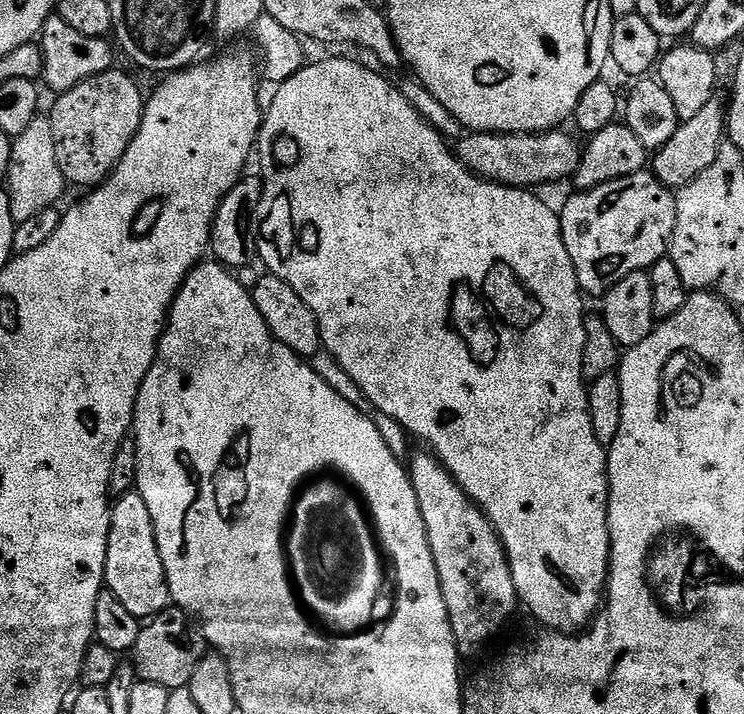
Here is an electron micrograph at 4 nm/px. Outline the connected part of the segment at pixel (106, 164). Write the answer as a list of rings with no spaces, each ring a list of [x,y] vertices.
[[[109,70],[94,78],[86,78],[69,92],[61,92],[55,97],[56,105],[53,106],[52,112],[50,111],[54,146],[58,154],[58,166],[69,185],[81,184],[84,190],[88,190],[103,184],[111,176],[112,171],[120,165],[120,160],[126,154],[130,142],[134,142],[138,134],[144,117],[145,93],[140,93],[134,77],[116,71]]]

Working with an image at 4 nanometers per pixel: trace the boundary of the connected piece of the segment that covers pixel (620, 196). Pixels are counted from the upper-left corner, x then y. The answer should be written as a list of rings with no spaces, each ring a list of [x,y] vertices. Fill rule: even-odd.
[[[645,170],[597,188],[573,191],[559,217],[566,254],[574,262],[581,293],[600,298],[622,278],[651,269],[669,255],[676,225],[676,197],[673,189]]]

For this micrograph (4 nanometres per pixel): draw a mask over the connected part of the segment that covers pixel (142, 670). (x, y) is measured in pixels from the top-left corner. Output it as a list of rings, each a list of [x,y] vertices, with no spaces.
[[[169,606],[163,608],[141,627],[138,642],[132,647],[130,659],[136,667],[135,675],[139,679],[154,682],[158,686],[171,690],[187,688],[194,666],[198,666],[198,662],[205,654],[206,641],[203,631],[193,623],[187,612]]]

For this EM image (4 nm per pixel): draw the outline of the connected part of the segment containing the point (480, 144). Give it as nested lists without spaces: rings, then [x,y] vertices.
[[[565,130],[551,132],[468,132],[460,137],[454,151],[470,171],[492,184],[535,190],[552,181],[575,177],[582,144]]]

